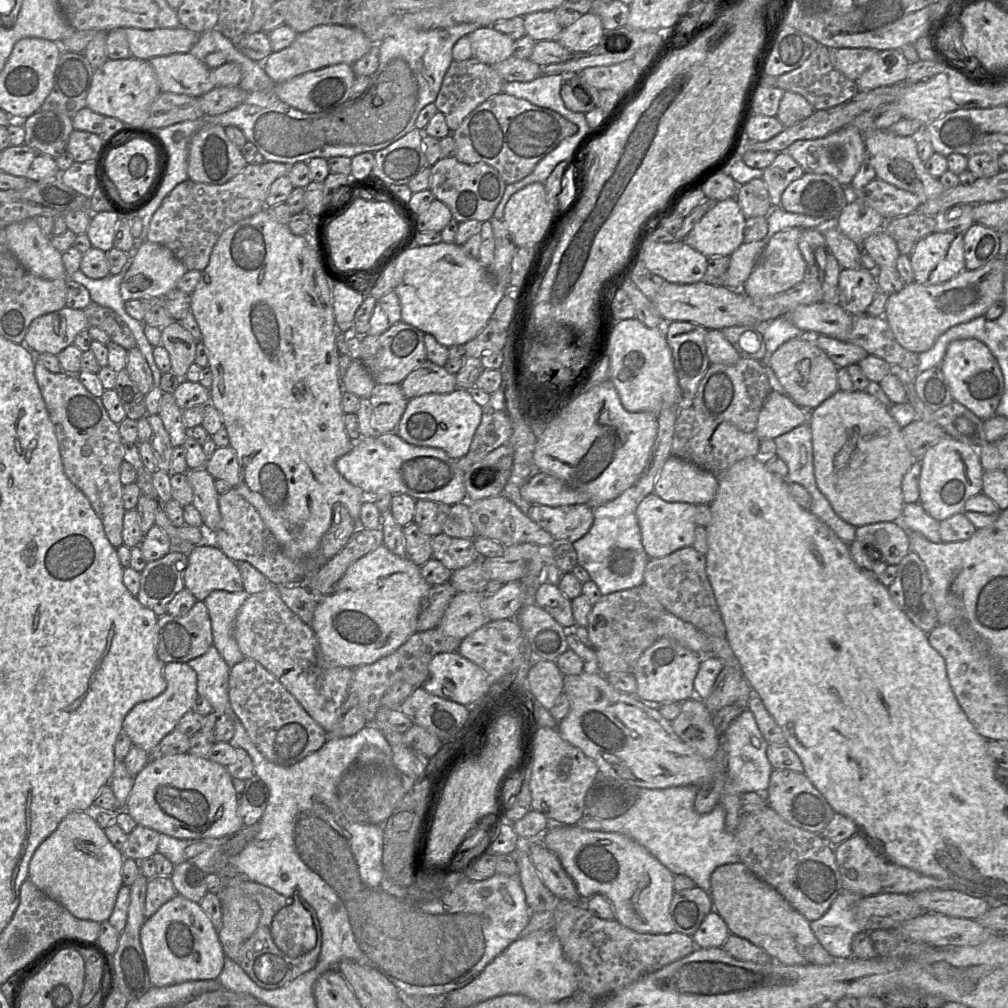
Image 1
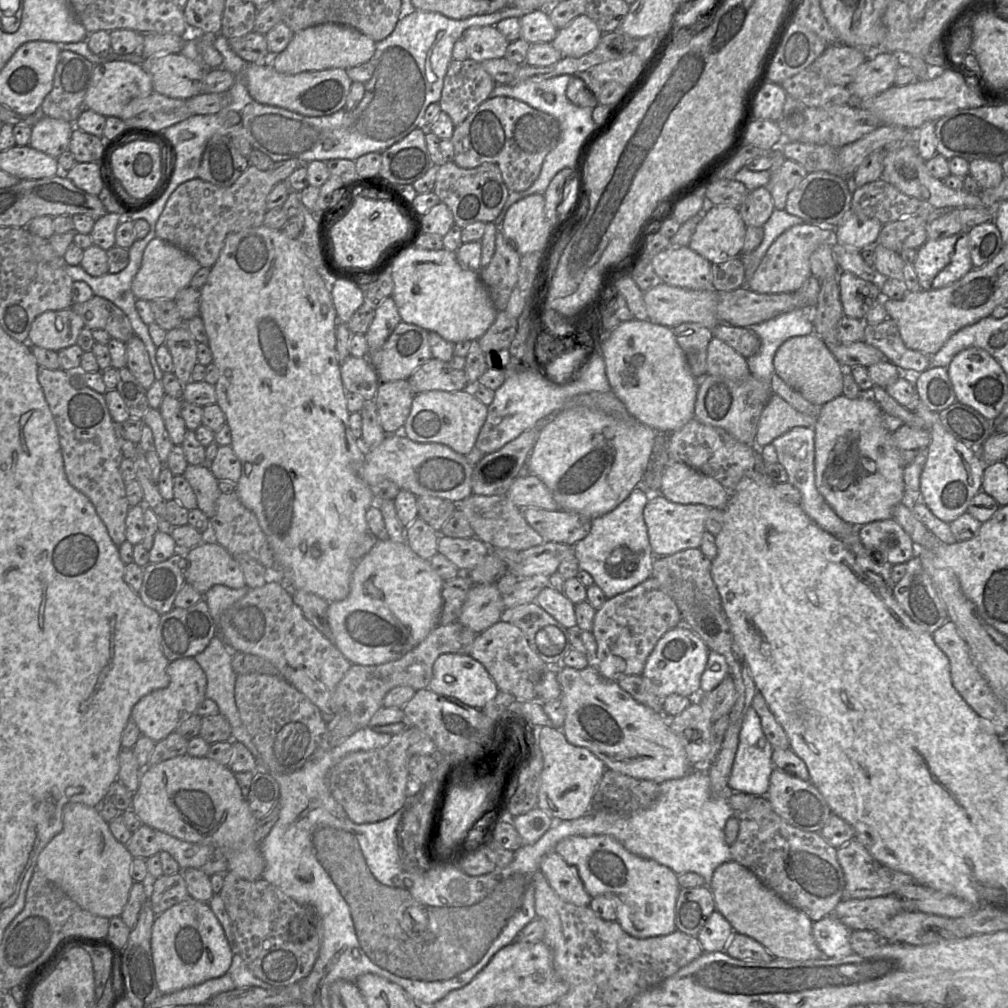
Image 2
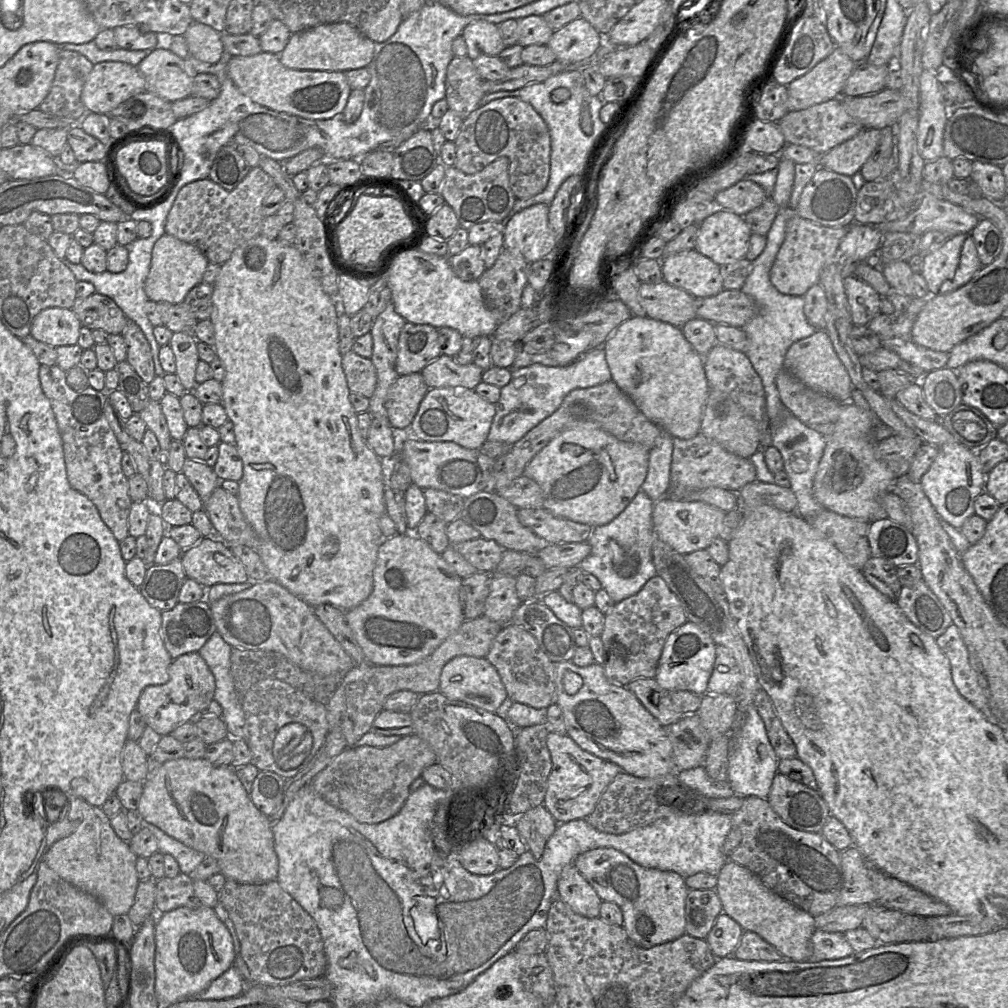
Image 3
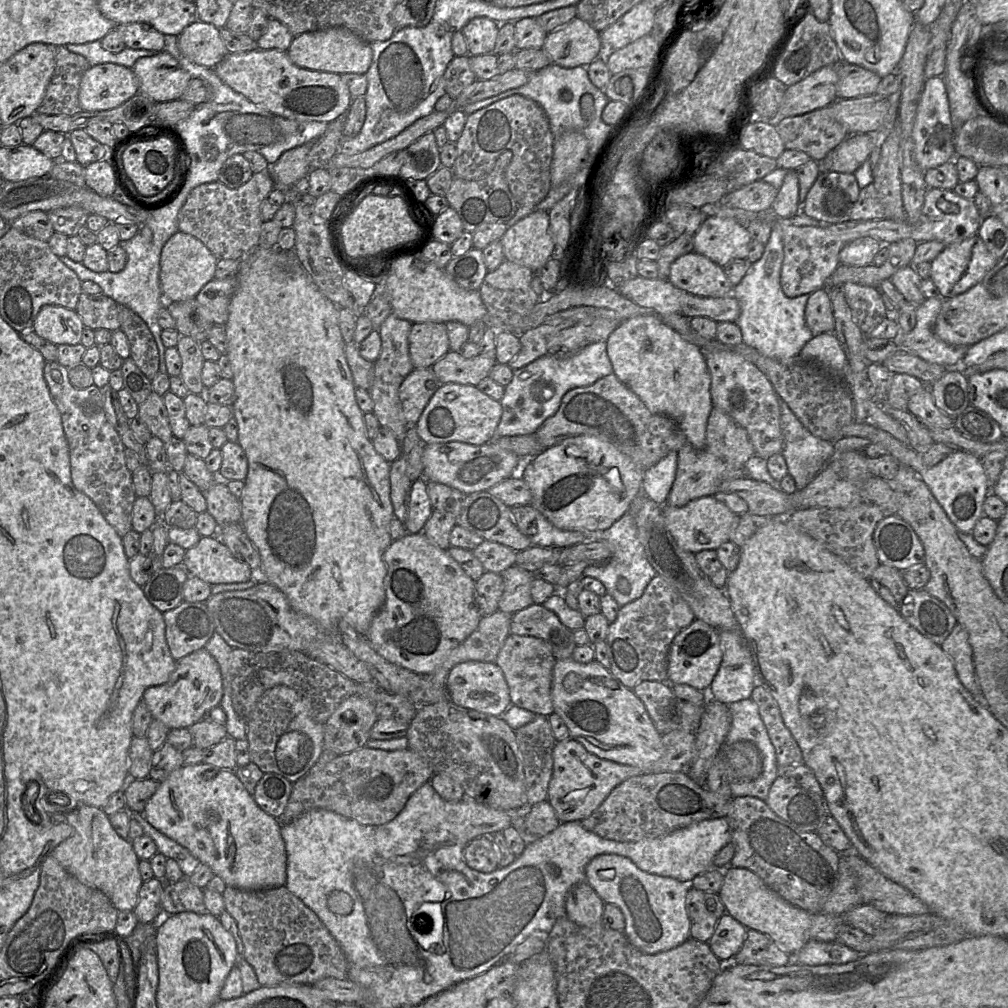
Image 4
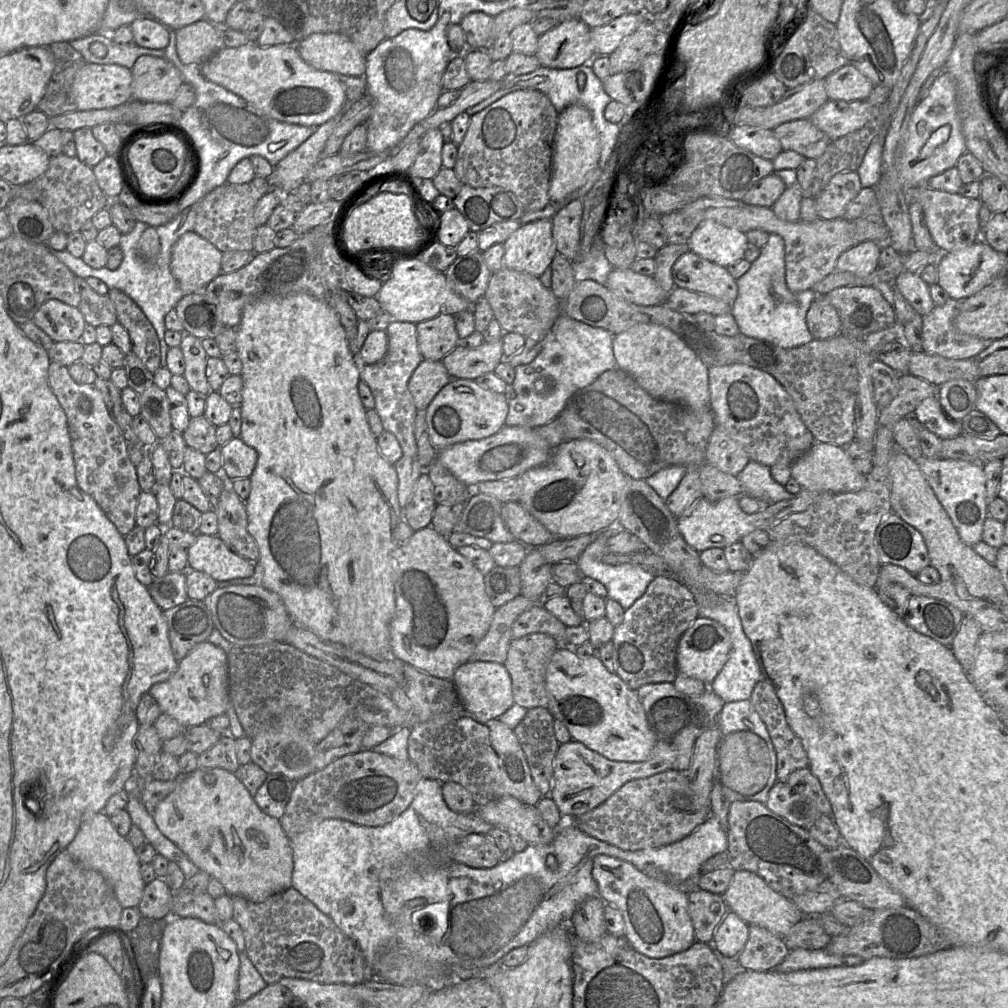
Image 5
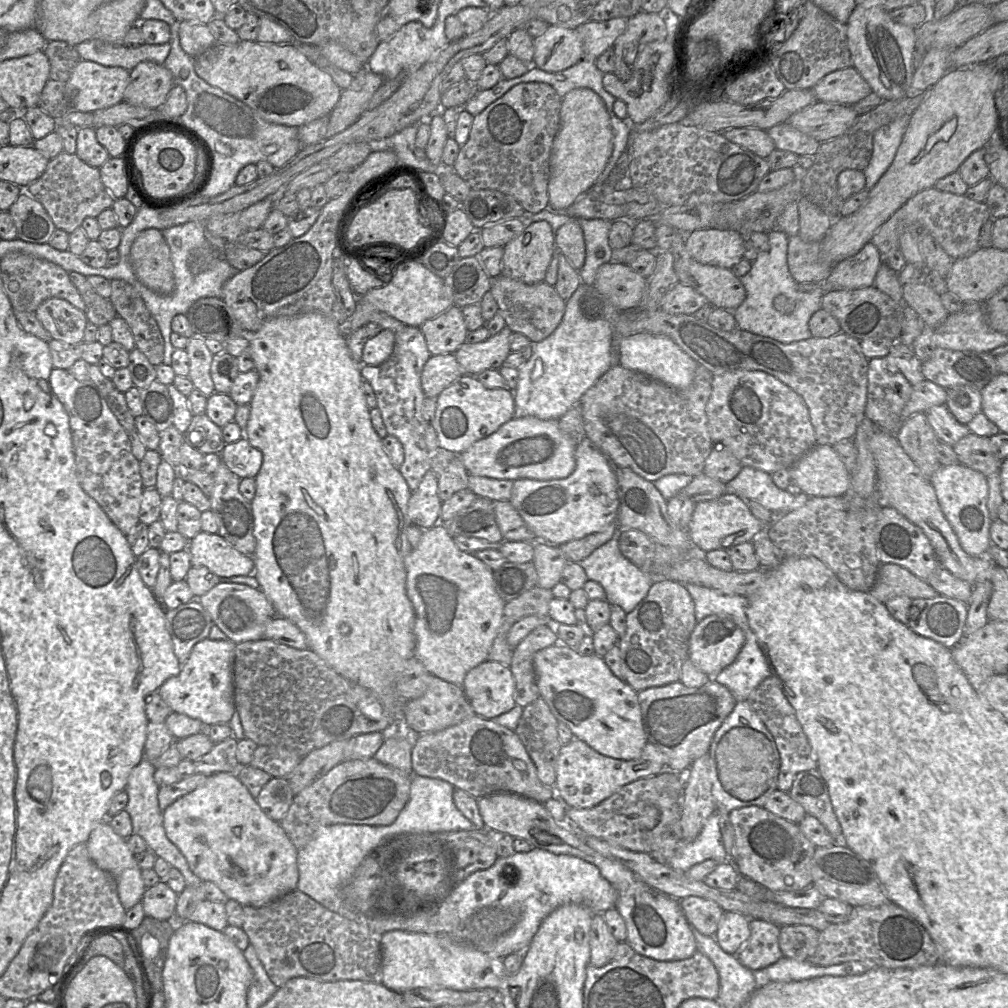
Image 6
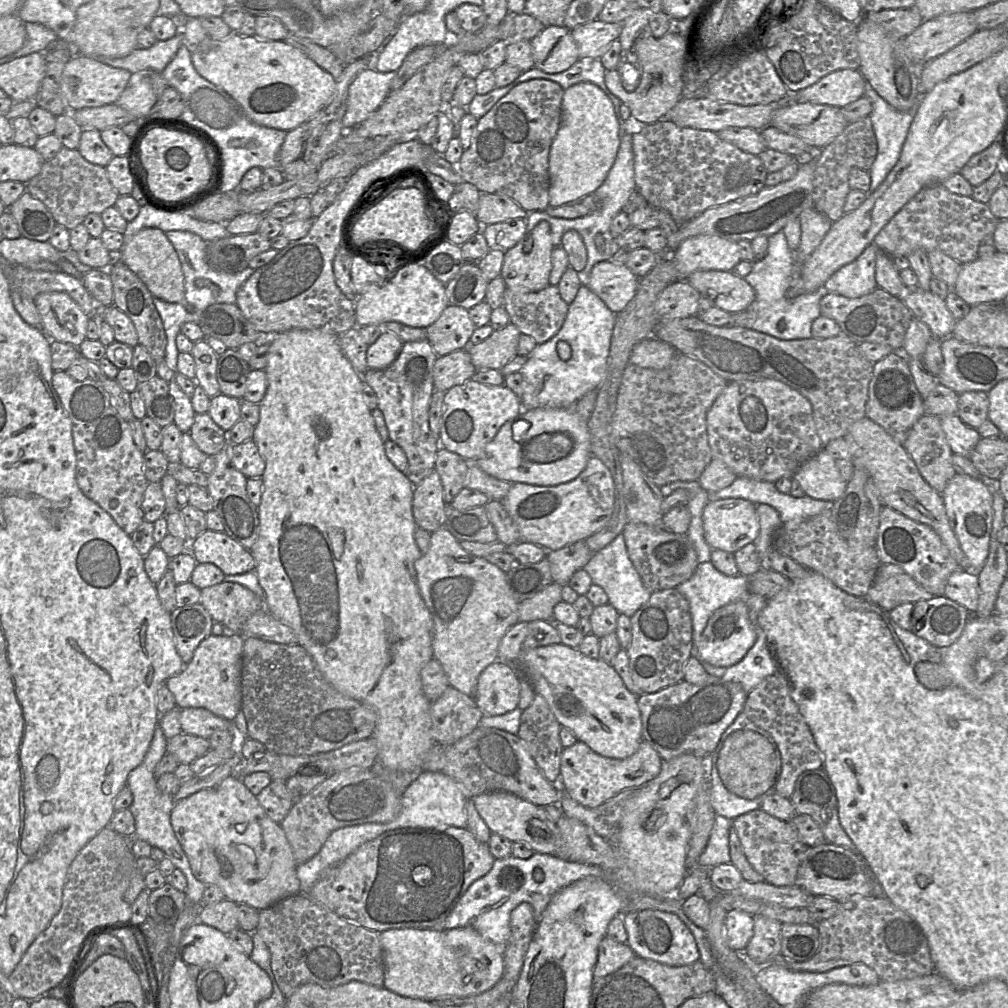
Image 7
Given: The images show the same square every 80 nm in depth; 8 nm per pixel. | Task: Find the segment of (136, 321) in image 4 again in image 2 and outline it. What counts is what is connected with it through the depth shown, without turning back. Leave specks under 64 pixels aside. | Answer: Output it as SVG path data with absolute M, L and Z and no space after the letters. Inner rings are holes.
M133 335L125 344L126 367L146 390L149 389L156 379L143 341Z

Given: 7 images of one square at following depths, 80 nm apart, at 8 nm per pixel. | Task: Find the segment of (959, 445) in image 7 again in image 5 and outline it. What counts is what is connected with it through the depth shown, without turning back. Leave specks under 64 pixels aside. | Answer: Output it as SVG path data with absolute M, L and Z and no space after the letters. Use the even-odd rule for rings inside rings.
M936 396L924 399L915 409L913 416L942 440L952 439L963 433L960 422L946 415Z

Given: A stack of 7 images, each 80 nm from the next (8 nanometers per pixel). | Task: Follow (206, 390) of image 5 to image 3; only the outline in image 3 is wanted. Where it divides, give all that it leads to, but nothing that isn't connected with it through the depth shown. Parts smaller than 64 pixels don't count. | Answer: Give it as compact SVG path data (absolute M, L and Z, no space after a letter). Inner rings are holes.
M175 332L168 344L175 356L175 374L187 392L192 392L198 385L195 380L196 368L200 360L197 343L198 340L193 334Z

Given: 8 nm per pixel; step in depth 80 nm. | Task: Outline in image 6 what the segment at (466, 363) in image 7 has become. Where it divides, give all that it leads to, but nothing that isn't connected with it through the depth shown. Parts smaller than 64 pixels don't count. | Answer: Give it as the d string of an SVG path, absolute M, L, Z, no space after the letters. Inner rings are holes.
M454 353L431 355L422 370L421 387L426 398L437 398L462 375L464 375L463 370Z

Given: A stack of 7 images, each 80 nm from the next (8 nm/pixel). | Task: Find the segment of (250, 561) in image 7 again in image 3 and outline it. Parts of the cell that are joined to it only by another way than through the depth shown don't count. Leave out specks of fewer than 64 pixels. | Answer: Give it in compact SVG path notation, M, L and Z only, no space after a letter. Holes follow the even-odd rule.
M217 536L202 537L198 544L182 551L180 559L186 577L206 589L215 584L248 581L244 566Z

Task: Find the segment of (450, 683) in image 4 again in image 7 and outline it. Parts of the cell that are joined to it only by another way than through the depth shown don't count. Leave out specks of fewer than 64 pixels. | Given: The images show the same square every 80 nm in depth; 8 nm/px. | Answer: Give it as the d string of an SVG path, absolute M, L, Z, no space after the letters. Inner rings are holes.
M500 660L480 674L474 700L484 716L506 714L518 707L521 674L516 664Z

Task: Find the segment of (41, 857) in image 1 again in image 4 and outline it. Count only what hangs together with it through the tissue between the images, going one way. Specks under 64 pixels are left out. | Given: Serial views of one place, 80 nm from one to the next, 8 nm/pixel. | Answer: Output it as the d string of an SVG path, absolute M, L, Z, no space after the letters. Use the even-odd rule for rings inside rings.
M81 804L71 815L73 834L57 845L50 855L82 884L103 892L119 912L133 911L143 880L132 843L118 835L109 816L100 807Z

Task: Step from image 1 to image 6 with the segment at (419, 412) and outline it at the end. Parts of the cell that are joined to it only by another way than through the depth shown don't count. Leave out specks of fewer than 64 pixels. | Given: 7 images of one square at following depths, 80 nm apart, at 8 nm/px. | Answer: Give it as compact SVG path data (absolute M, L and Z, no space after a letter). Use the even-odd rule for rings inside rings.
M464 374L437 397L433 427L441 449L461 454L476 441L488 437L514 418L514 392L509 388L490 389L475 376Z

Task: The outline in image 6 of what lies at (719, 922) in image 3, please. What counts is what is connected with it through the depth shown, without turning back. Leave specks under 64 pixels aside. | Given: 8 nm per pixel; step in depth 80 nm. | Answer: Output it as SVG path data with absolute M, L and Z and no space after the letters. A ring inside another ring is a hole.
M725 912L714 935L719 946L728 954L735 955L750 937L750 919L737 912Z

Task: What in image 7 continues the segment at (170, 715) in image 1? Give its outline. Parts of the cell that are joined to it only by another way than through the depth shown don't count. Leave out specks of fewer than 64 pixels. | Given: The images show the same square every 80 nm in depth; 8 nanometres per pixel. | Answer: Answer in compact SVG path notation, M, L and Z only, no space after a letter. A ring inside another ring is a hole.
M241 633L210 634L196 648L193 657L182 671L165 681L173 693L176 706L205 708L217 716L234 721L242 705L241 669L244 637Z

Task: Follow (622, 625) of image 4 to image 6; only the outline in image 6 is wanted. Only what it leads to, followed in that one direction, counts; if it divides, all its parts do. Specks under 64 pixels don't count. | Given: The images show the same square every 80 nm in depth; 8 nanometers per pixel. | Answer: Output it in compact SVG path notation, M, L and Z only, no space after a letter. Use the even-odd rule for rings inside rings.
M668 579L656 580L647 596L626 614L626 632L617 641L624 681L637 693L679 681L682 665L688 659L689 638L696 624L695 604L686 586Z

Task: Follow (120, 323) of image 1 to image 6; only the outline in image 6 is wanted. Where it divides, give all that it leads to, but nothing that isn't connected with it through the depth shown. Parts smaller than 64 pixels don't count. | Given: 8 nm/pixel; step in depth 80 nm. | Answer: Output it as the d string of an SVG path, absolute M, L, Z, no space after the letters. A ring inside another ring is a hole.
M73 271L69 272L69 277L85 302L85 314L89 322L100 327L117 316L111 301L97 294L86 276Z

